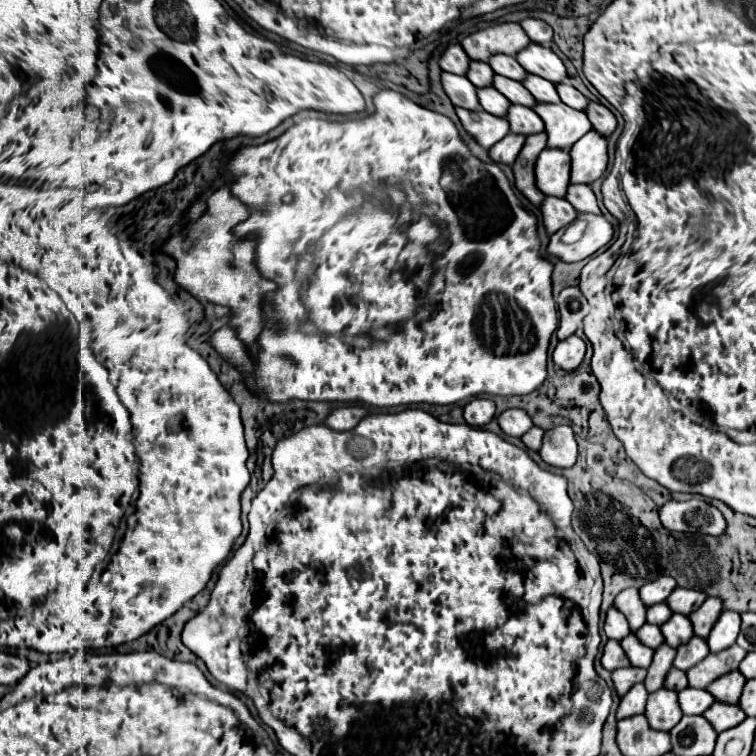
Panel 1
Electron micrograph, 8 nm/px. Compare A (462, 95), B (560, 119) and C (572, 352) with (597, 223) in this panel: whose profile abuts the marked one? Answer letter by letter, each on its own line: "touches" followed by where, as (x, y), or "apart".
A: apart
B: apart
C: apart

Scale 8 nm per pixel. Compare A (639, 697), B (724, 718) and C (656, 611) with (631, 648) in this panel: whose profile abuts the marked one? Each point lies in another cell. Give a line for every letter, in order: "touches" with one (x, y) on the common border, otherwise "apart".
A: apart
B: apart
C: apart

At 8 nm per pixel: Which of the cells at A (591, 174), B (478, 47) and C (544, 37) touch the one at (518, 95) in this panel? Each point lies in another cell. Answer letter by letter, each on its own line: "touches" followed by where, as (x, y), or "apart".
A: apart
B: apart
C: apart

